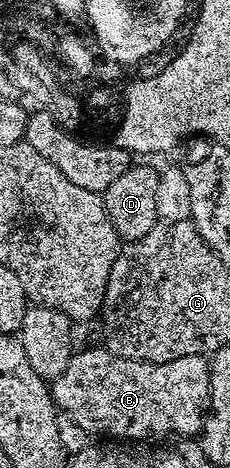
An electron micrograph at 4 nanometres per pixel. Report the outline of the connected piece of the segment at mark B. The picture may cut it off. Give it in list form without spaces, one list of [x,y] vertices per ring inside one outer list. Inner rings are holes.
[[[103,346],[74,351],[67,370],[52,381],[53,402],[87,433],[97,436],[118,436],[121,442],[141,442],[144,436],[193,436],[202,431],[207,419],[203,397],[209,387],[209,360],[204,356],[184,356],[162,364],[128,360],[111,354]]]

